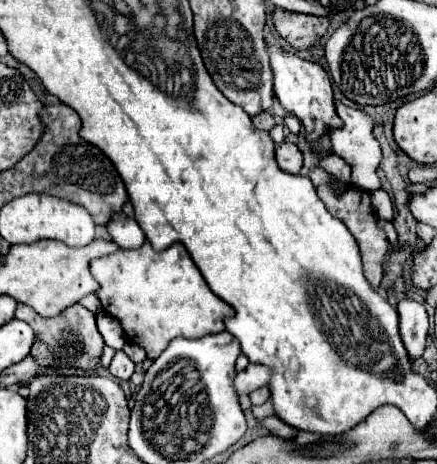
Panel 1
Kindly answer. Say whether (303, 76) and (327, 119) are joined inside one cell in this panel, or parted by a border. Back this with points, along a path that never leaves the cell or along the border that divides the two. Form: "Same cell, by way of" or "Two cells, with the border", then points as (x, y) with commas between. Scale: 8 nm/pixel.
Same cell, by way of (309, 93), (327, 100)

